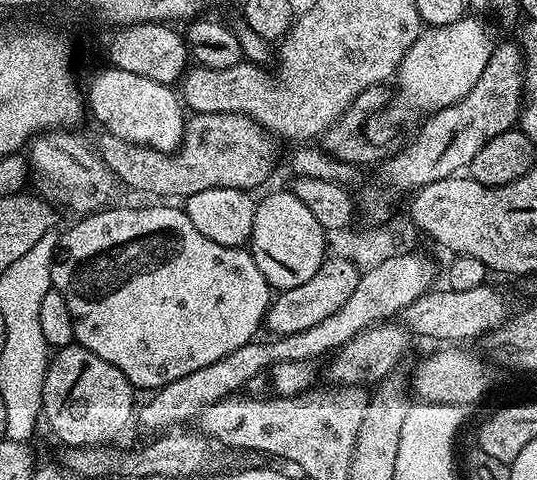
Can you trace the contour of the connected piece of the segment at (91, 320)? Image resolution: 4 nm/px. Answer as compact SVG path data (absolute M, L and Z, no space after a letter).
M158 202L155 208L114 208L107 206L100 212L92 212L83 215L70 229L64 231L58 237L58 249L54 252L54 261L50 267L50 282L53 291L59 292L68 302L68 314L72 314L72 326L74 327L74 338L77 343L83 344L92 354L100 354L104 362L112 362L124 378L133 384L135 389L150 388L157 390L176 382L176 378L184 378L236 350L240 346L251 343L254 336L263 327L266 319L266 309L270 306L272 289L270 283L260 274L256 262L250 257L245 247L229 248L220 246L220 242L212 242L212 238L204 238L196 226L188 218L188 214L181 207L169 208L169 203Z

